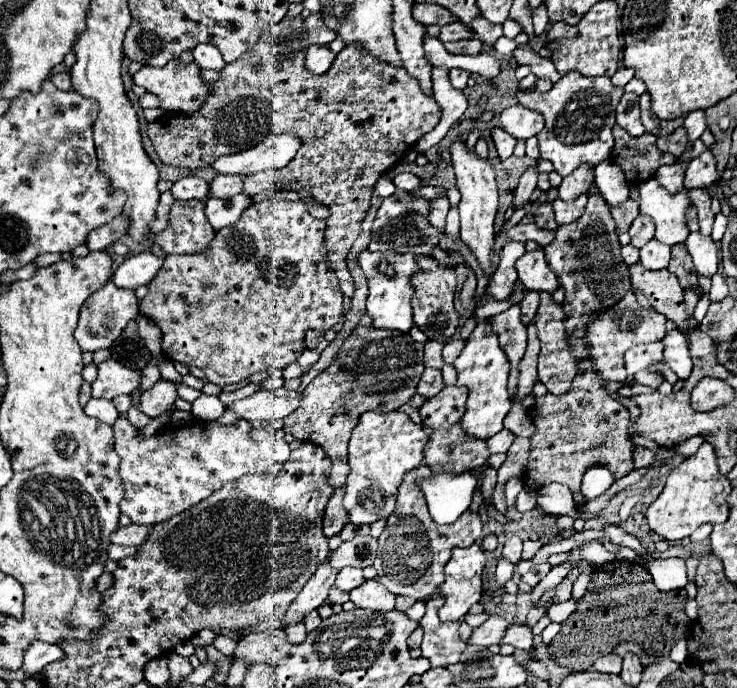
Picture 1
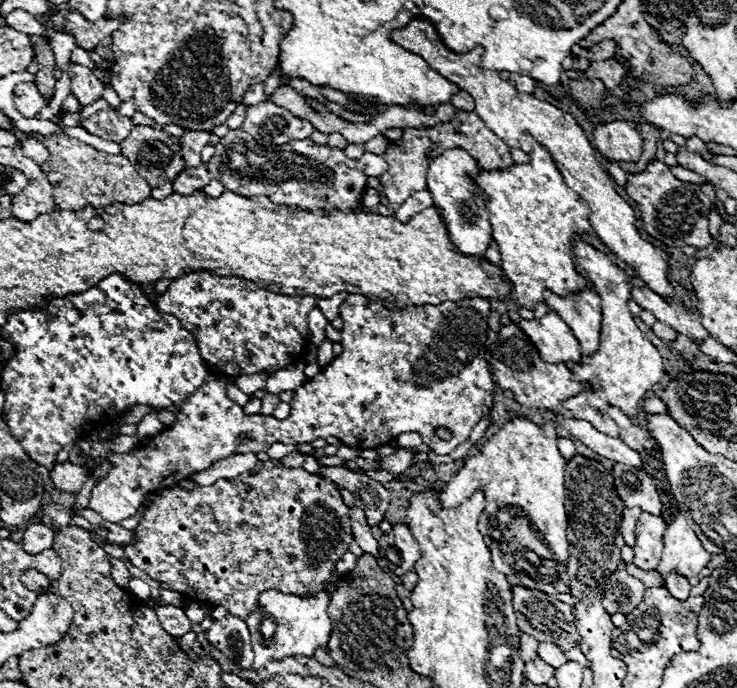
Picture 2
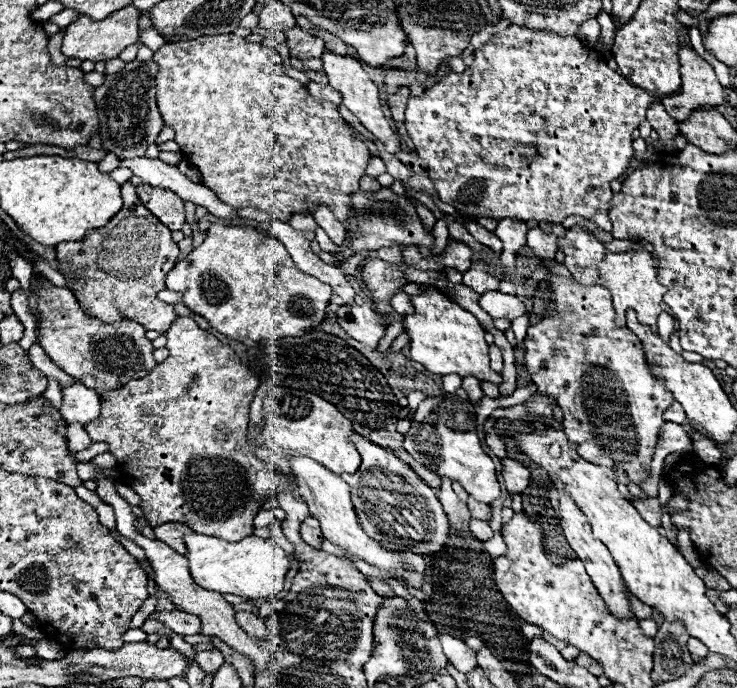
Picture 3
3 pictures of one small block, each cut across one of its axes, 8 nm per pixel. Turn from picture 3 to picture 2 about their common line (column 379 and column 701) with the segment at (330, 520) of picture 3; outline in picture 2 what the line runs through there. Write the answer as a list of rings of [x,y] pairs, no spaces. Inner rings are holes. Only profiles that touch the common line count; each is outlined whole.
[[[678,514],[666,528],[664,550],[658,570],[666,578],[670,572],[684,574],[686,578],[698,574],[710,560],[710,554],[704,550],[702,542],[694,530],[686,524],[684,514]]]

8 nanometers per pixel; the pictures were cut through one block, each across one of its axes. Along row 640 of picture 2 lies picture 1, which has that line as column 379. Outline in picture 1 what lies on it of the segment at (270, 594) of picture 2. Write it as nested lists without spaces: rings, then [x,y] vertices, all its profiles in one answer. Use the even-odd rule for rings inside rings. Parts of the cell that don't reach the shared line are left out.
[[[364,250],[358,256],[360,268],[364,270],[368,278],[368,314],[374,318],[374,328],[392,328],[400,332],[408,332],[414,322],[412,322],[412,294],[414,288],[410,284],[410,276],[420,272],[420,266],[416,264],[416,258],[412,254],[396,254],[396,252],[368,252]]]

